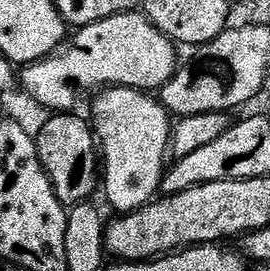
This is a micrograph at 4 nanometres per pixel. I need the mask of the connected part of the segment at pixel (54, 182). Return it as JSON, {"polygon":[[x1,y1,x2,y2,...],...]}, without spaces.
{"polygon":[[56,112,44,122,40,134,35,135,36,147,42,168,58,196,58,200,64,203,65,207,71,208,80,203,87,203,92,197,91,194,97,193,98,187,102,182,102,166,98,161,98,139,90,125,87,117,79,118,76,112]]}

